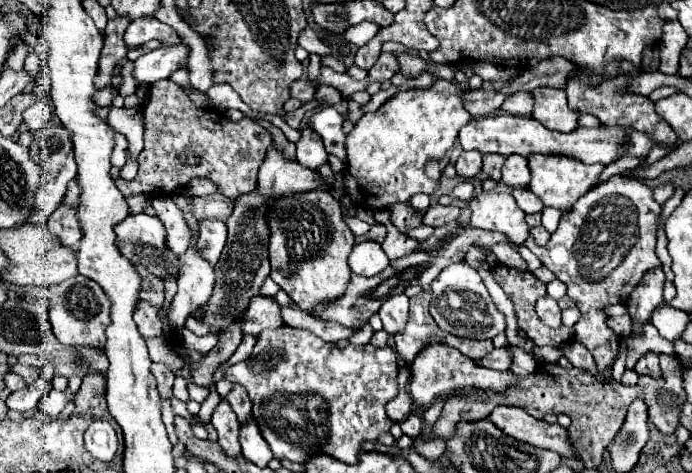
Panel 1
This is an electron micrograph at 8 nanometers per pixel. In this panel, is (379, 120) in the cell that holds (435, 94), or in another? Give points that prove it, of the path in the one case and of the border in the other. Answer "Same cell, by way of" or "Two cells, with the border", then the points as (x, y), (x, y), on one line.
Same cell, by way of (410, 108)

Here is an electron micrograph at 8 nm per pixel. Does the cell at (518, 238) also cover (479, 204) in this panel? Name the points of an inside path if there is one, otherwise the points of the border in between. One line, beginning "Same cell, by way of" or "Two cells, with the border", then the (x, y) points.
Same cell, by way of (501, 217)

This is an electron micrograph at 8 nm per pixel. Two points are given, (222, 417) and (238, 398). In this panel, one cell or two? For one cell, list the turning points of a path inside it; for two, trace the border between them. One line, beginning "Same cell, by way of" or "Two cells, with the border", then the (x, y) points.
Two cells, with the border (225, 399), (229, 403), (229, 406), (232, 406), (233, 414), (236, 414), (236, 417), (238, 418), (238, 421), (241, 424)

